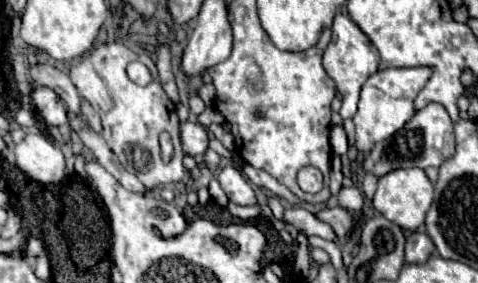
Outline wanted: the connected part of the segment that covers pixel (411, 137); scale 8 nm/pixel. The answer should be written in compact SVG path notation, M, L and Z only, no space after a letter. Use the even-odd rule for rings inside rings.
M427 104L423 110L415 112L415 116L389 140L383 140L373 146L371 152L363 158L363 172L373 174L377 178L389 174L397 168L427 168L427 166L441 166L447 158L455 152L455 134L453 122L441 104ZM447 134L449 134L449 148L447 148Z

